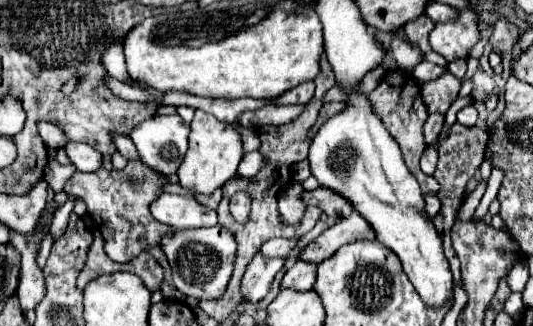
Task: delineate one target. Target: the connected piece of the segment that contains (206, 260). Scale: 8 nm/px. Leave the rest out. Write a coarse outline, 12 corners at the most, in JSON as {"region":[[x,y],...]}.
{"region":[[220,225],[162,239],[176,289],[226,291],[236,241]]}

